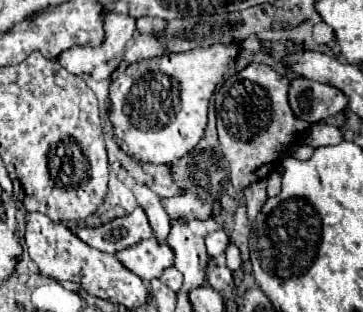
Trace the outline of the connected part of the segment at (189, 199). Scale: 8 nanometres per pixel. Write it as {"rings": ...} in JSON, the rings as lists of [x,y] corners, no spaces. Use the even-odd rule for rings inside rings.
{"rings":[[[181,192],[171,198],[163,198],[163,206],[171,218],[199,218],[205,220],[211,216],[211,206],[195,198],[191,192]]]}

